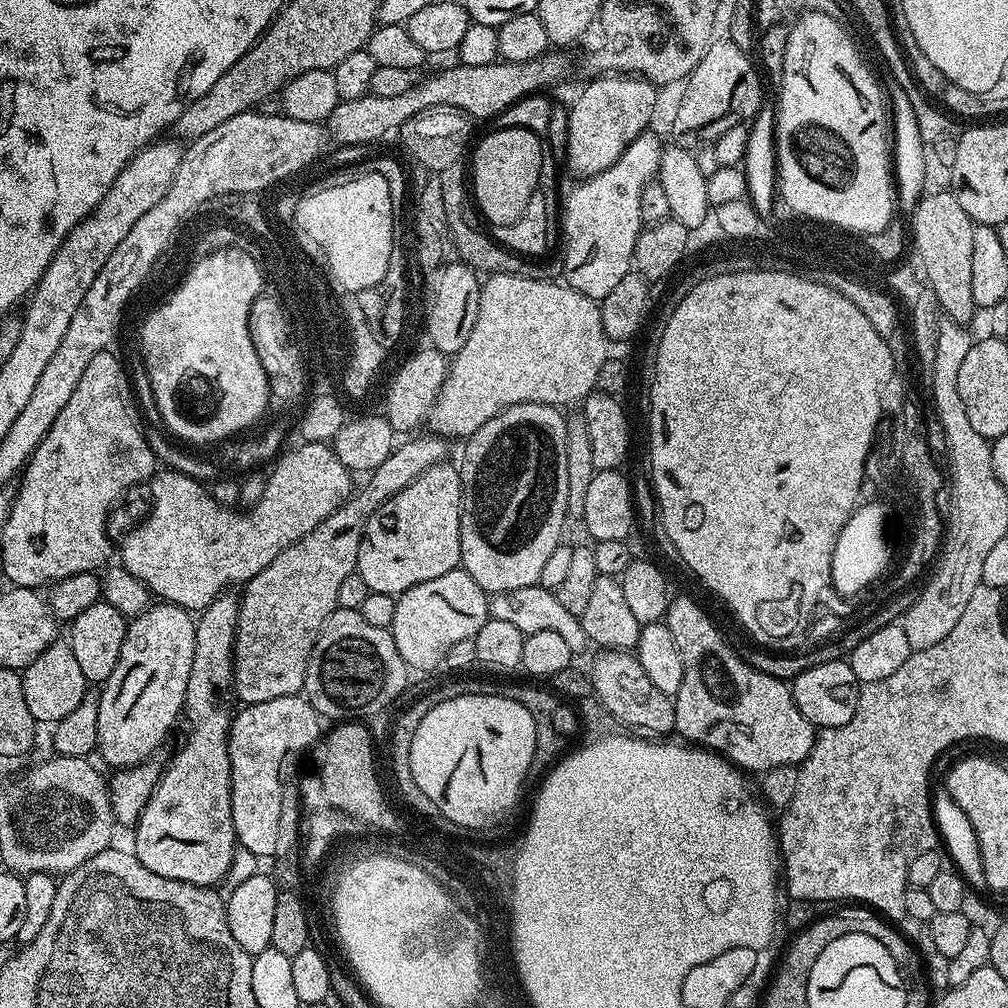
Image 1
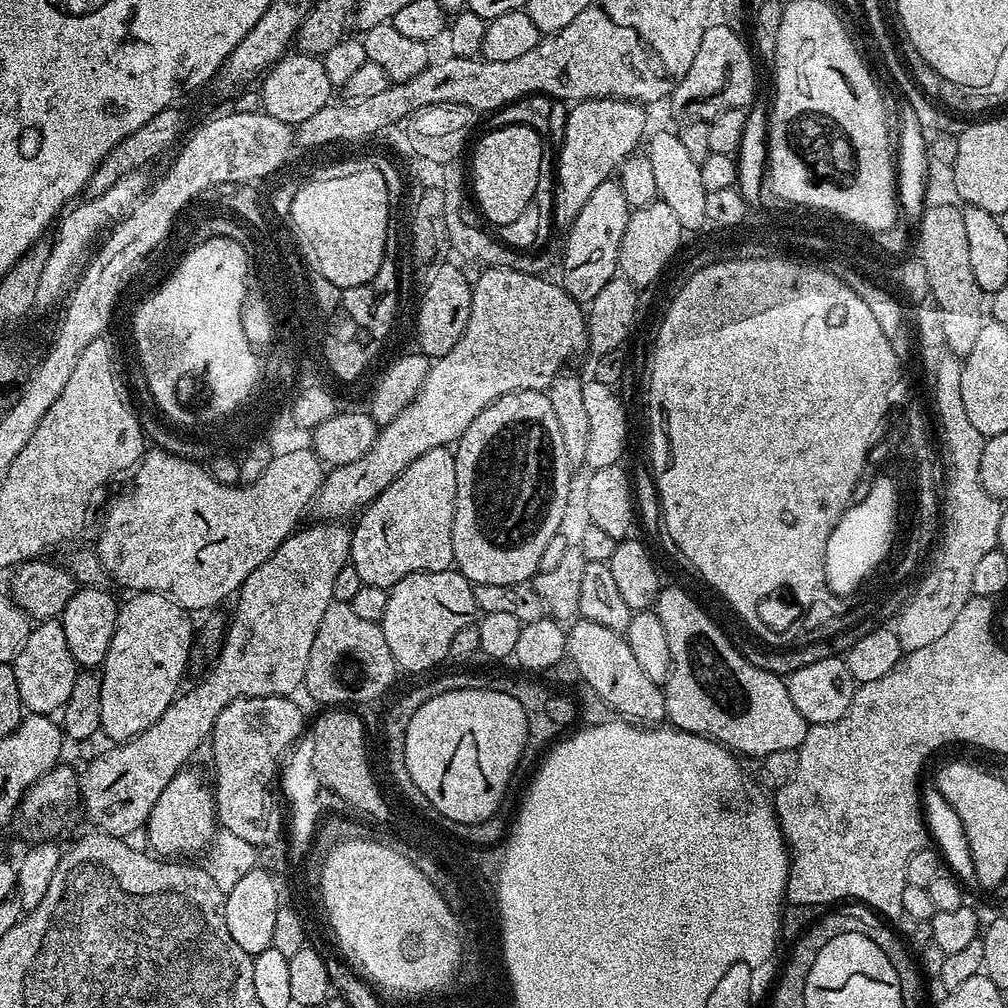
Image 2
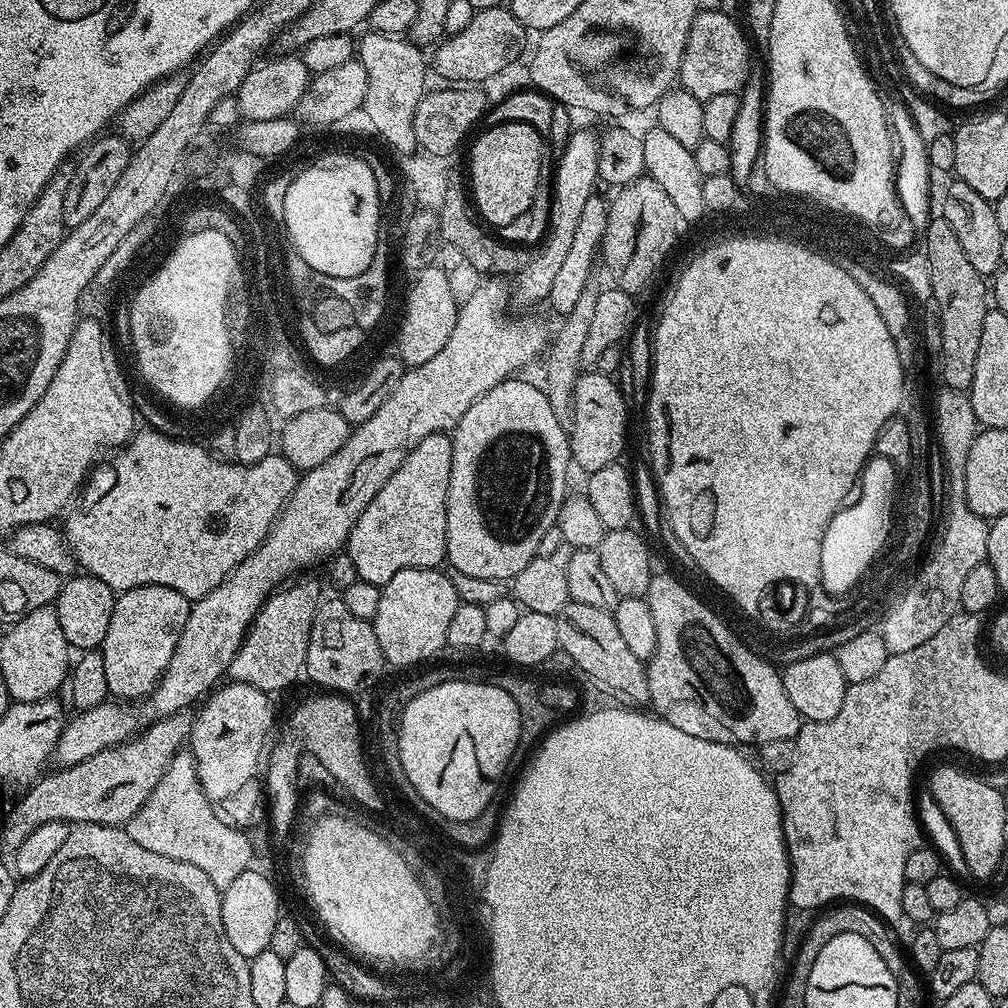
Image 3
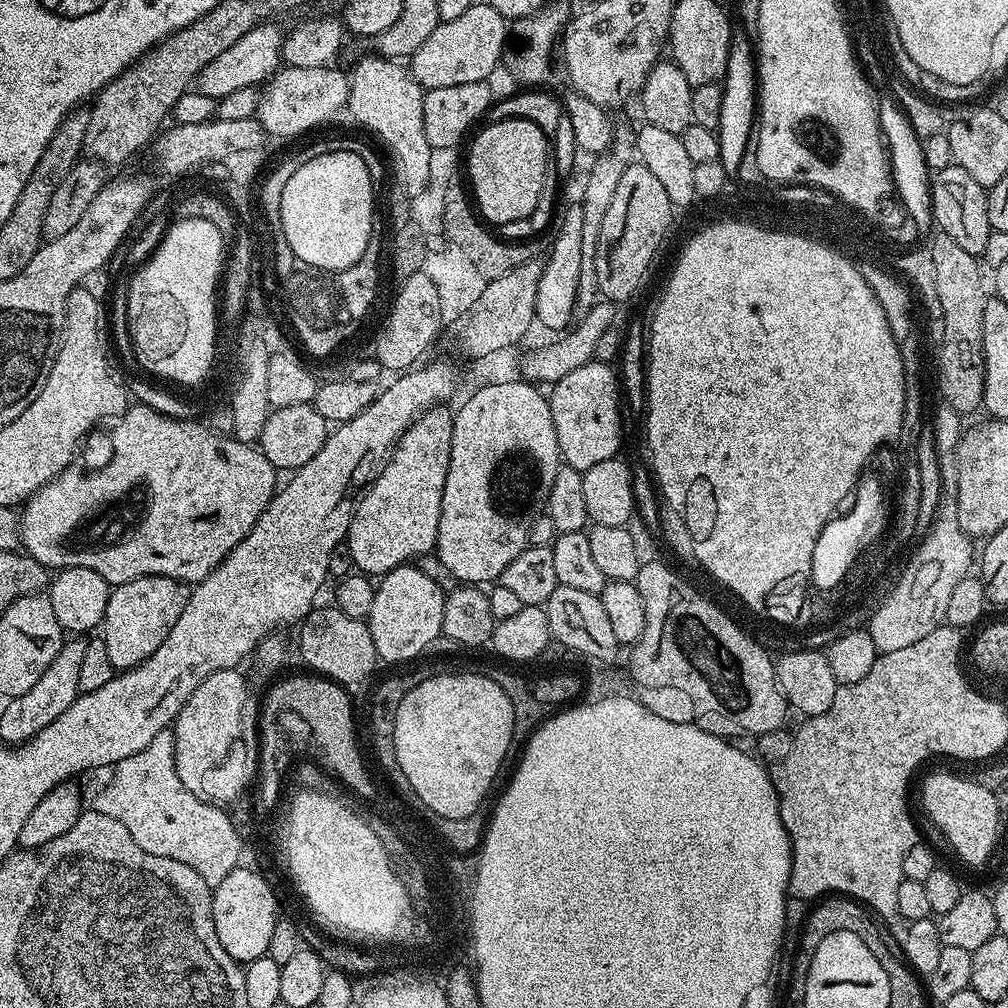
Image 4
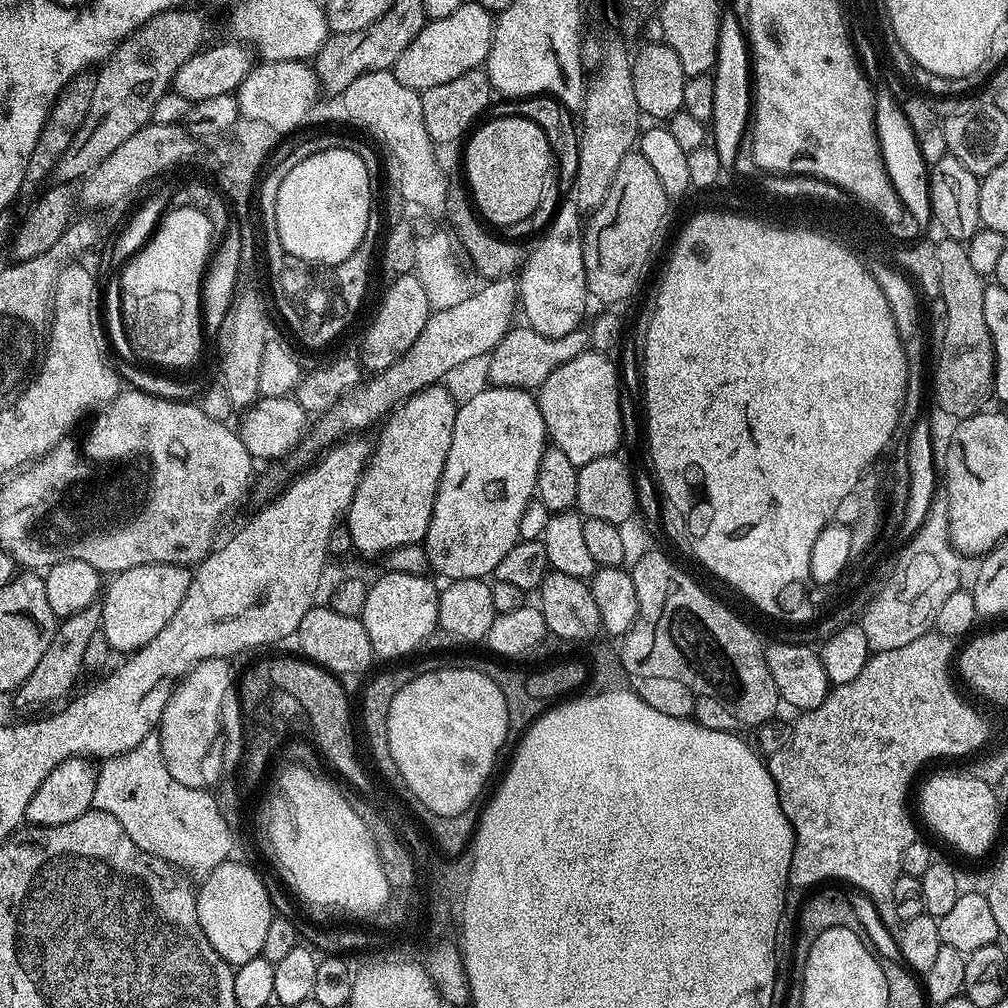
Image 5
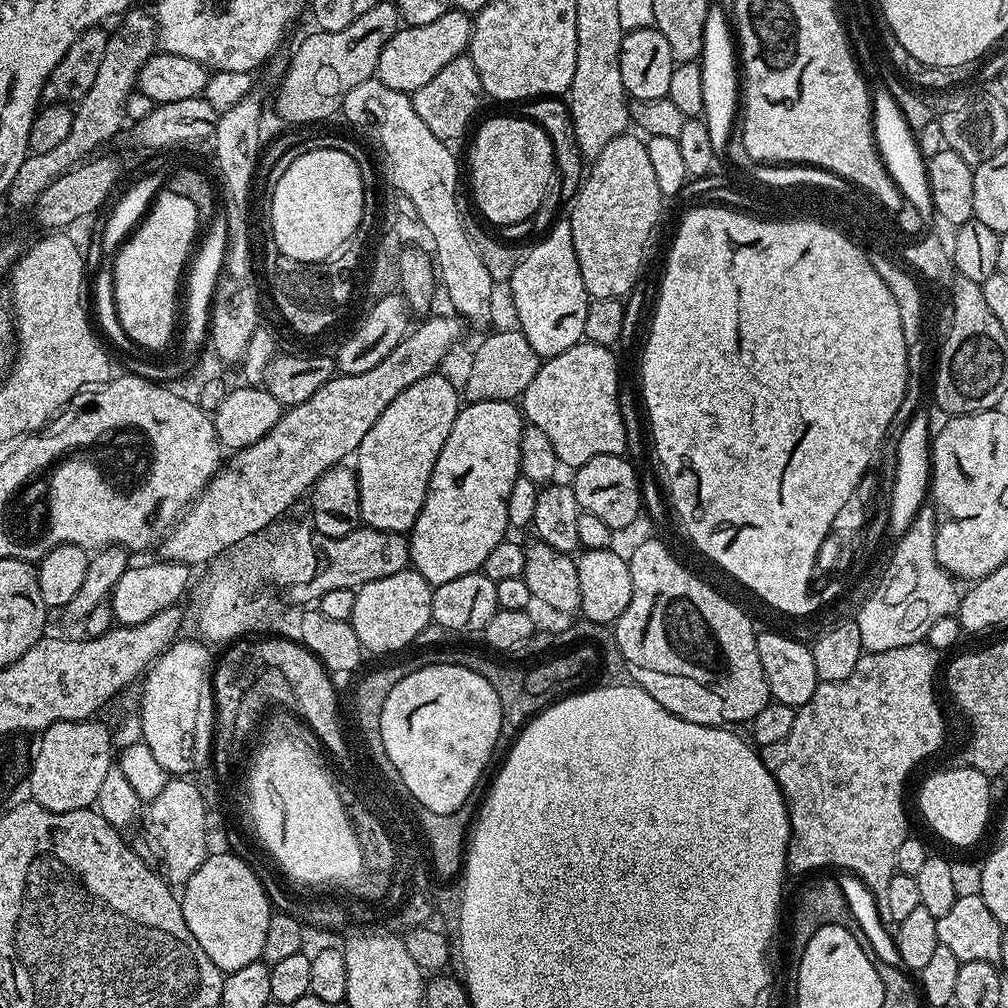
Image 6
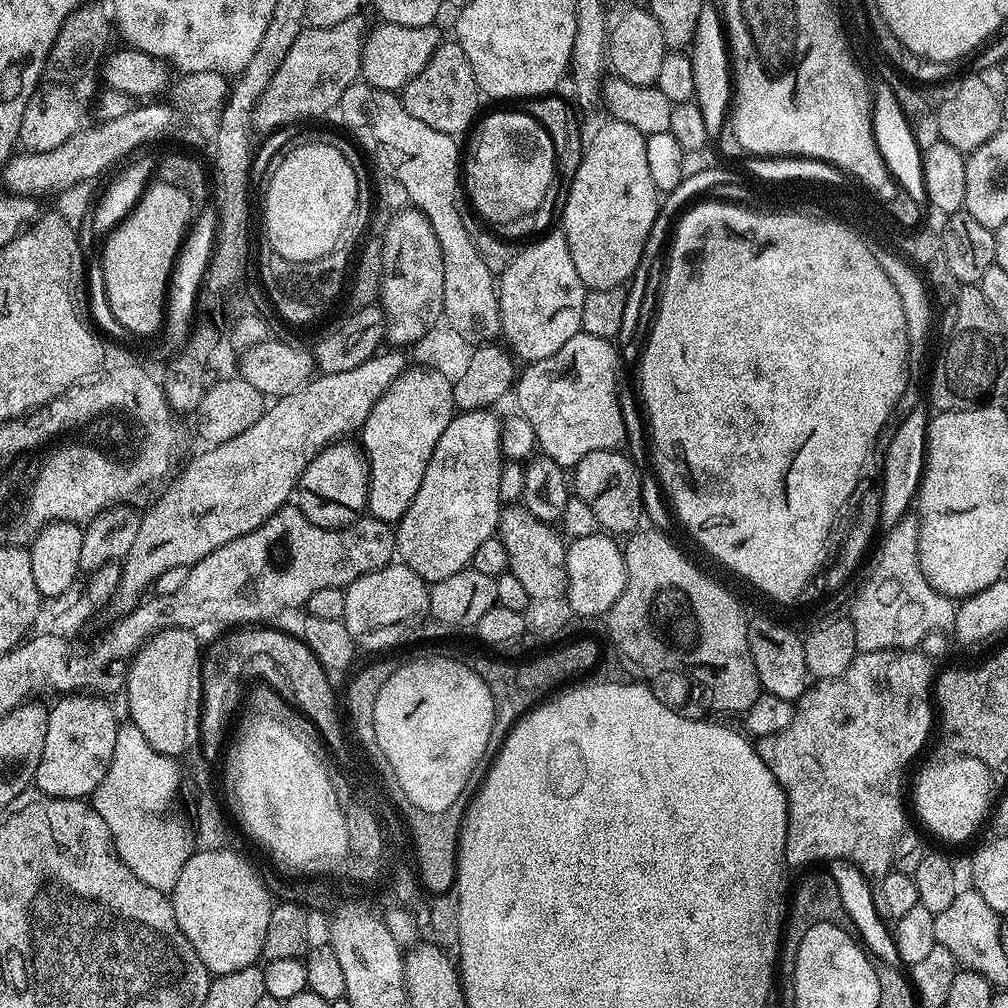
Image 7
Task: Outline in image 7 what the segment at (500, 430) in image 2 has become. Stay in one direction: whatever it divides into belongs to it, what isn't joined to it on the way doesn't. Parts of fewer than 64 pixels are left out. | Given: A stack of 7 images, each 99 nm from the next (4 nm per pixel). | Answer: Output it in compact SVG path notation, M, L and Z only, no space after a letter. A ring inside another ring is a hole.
M485 410L482 412L460 412L452 417L450 426L442 430L442 438L438 438L438 446L434 446L434 454L430 454L430 462L426 466L426 475L422 478L422 486L418 486L418 494L414 494L414 502L402 514L402 518L397 520L394 527L396 530L396 554L399 563L405 564L414 574L418 574L429 585L442 582L442 578L450 578L450 574L458 574L461 570L471 565L474 554L486 538L497 535L500 527L500 514L502 503L499 498L499 474L501 471L502 457L500 455L500 420L495 416L495 411Z

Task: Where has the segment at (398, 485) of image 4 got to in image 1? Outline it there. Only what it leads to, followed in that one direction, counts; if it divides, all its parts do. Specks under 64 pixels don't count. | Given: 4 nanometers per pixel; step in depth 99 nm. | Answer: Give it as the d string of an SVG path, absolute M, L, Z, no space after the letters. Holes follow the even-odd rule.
M452 462L430 466L425 472L418 474L418 478L414 478L414 482L410 482L410 486L406 486L404 490L398 490L398 494L394 494L386 503L382 506L378 506L378 510L374 510L374 514L366 522L366 530L362 534L362 546L358 550L358 562L356 563L356 571L362 574L368 591L377 592L378 594L390 594L395 597L401 596L403 592L410 590L410 586L418 586L418 582L430 582L430 578L439 578L442 574L446 574L450 570L461 567L460 510L463 507L464 487L460 481L460 469L455 463L452 464Z

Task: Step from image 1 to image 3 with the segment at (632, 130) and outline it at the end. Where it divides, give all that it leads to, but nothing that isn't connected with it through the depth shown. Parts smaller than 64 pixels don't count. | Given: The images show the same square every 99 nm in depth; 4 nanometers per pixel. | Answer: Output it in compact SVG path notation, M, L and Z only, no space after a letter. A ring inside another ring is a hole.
M588 128L582 129L581 132L580 129L573 131L559 156L560 161L557 162L556 168L554 167L552 177L552 205L548 211L546 243L539 249L541 252L537 251L528 265L514 277L515 303L517 300L528 308L547 301L550 290L554 286L554 278L559 273L566 259L566 253L570 250L574 234L578 230L582 209L586 207L586 198L590 198L597 191L598 162L600 161L598 136Z

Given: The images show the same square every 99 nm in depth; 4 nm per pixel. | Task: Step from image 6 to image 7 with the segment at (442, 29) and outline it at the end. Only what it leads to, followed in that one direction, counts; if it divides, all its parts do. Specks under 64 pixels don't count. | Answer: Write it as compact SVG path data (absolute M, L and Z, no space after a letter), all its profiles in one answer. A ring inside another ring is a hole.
M387 22L377 25L367 29L360 54L360 76L371 88L399 93L428 65L434 50L442 43L442 35L436 26L398 26Z

